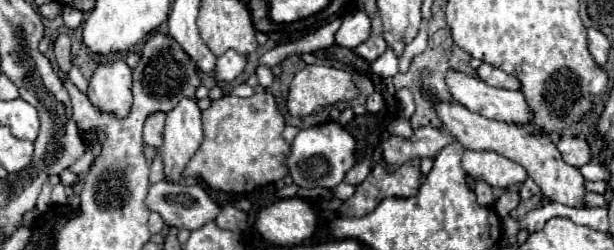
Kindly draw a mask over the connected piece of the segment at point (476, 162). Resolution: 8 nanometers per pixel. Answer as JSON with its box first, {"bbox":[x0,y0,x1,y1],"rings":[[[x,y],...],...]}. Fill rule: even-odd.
{"bbox":[462,151,528,189],"rings":[[[466,151],[462,157],[462,167],[474,181],[484,181],[490,187],[500,189],[522,183],[528,177],[522,165],[496,151]]]}

